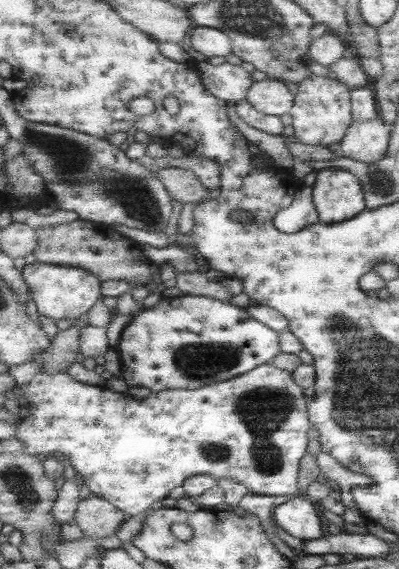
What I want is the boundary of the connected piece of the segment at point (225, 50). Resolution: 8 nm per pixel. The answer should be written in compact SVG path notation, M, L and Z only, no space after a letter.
M196 27L192 28L190 45L198 54L212 58L220 56L224 58L231 54L231 43L228 36L216 28Z

